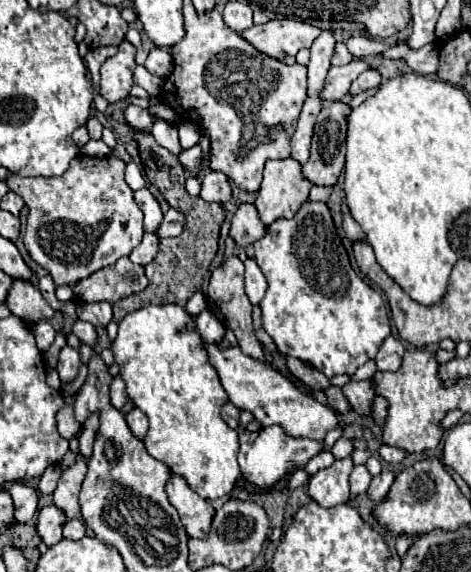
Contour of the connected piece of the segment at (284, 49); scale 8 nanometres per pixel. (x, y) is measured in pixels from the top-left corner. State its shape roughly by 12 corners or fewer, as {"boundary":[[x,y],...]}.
{"boundary":[[296,19],[252,25],[240,35],[282,61],[310,47],[320,29]]}

